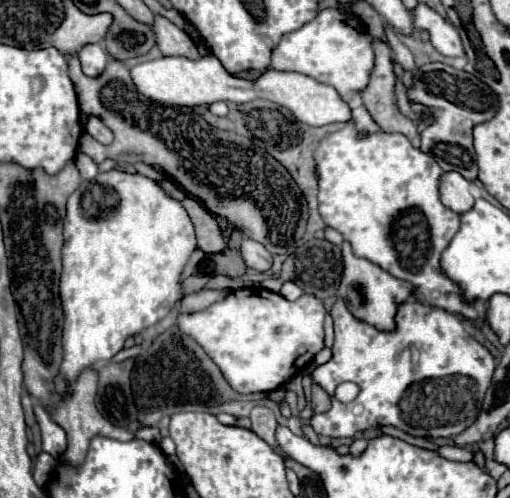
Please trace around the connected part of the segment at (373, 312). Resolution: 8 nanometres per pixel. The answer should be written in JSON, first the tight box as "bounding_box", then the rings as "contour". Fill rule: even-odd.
{"bounding_box":[339,241,413,329],"contour":[[[347,241],[343,243],[343,263],[345,263],[345,269],[343,269],[343,283],[339,285],[339,295],[347,301],[349,311],[357,319],[371,323],[377,329],[395,329],[393,317],[395,317],[397,305],[403,303],[413,293],[413,287],[407,281],[393,279],[391,273],[387,273],[379,265],[371,263],[369,259],[357,257],[351,249],[351,243],[347,243]]]}

